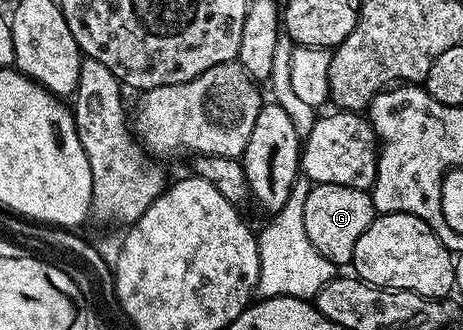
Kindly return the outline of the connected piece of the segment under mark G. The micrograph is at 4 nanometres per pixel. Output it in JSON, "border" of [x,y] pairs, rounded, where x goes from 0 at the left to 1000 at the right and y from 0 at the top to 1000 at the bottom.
{"border":[[[678,558],[665,588],[665,612],[657,612],[657,697],[665,721],[674,721],[674,745],[683,745],[683,758],[726,806],[754,803],[762,791],[778,709],[786,709],[810,664],[808,606],[788,570]]]}

